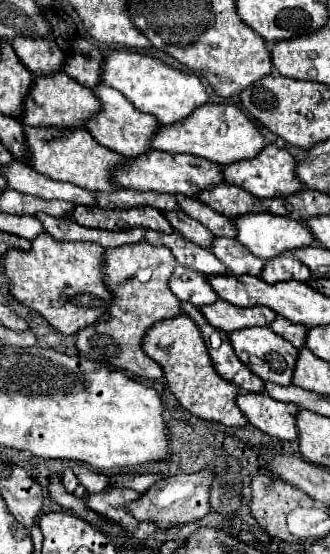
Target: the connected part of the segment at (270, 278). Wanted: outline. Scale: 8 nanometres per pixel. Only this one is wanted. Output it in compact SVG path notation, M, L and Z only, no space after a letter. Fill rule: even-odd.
M291 256L291 258L275 258L275 262L267 262L261 278L267 284L275 284L275 282L285 282L285 280L307 282L313 276L311 276L309 268L303 266L303 262L299 262L297 258Z

